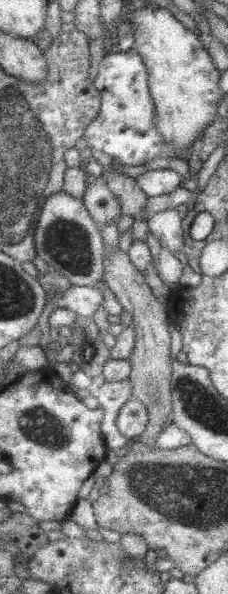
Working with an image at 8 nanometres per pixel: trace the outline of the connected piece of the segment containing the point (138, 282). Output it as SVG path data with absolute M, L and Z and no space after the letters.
M117 246L114 250L108 248L105 251L105 267L107 269L107 281L114 290L116 296L123 303L128 315L133 320L133 326L137 330L137 349L130 359L133 363L133 373L130 379L135 382L135 397L146 402L150 410L150 425L142 435L141 442L153 449L160 449L157 442L170 423L173 423L174 415L174 391L173 376L175 373L172 365L172 333L170 333L170 309L158 301L152 287L146 281L144 272L134 265L129 252Z

